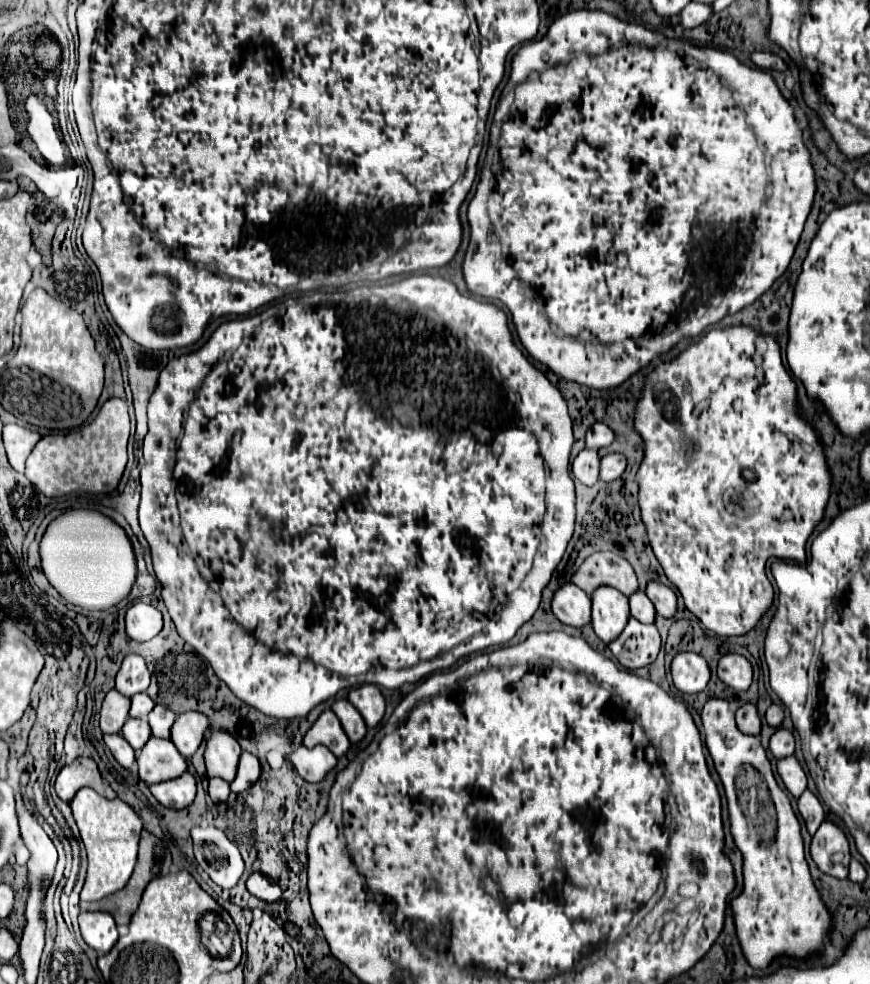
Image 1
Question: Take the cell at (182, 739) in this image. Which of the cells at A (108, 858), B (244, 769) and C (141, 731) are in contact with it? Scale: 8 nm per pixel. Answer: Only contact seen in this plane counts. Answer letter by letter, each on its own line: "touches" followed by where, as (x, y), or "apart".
A: apart
B: apart
C: apart

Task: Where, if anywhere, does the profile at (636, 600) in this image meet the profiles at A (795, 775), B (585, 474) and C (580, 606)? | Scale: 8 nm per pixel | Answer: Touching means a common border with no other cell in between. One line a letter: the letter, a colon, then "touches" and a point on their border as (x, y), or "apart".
A: apart
B: apart
C: apart

